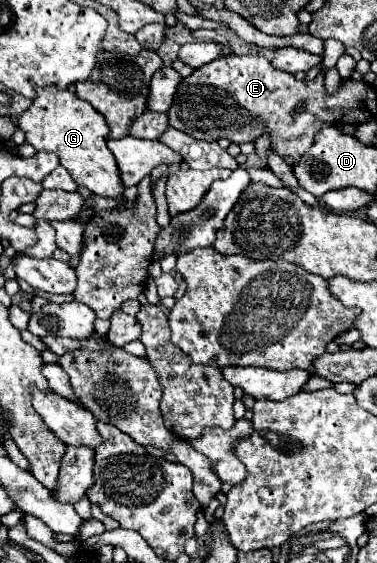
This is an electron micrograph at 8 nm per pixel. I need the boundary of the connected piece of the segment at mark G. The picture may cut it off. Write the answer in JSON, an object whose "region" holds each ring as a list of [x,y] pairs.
{"region":[[[40,87],[36,89],[38,97],[32,101],[28,111],[18,119],[18,127],[26,133],[26,141],[36,151],[52,151],[60,157],[60,165],[68,169],[72,179],[86,187],[90,193],[100,197],[124,199],[126,187],[120,181],[120,171],[112,151],[106,147],[106,137],[110,133],[108,123],[92,105],[80,101],[72,91],[60,91],[56,87]]]}

